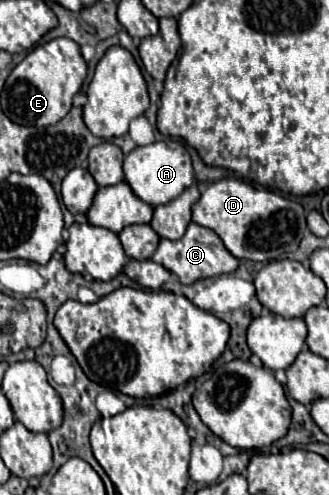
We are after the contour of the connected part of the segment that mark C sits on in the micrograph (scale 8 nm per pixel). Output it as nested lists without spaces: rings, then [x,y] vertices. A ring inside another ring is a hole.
[[[194,222],[188,226],[186,234],[180,240],[162,238],[152,260],[156,264],[162,264],[166,270],[174,272],[182,284],[192,284],[196,280],[220,276],[220,274],[232,274],[238,268],[238,260],[224,248],[222,240],[210,228],[198,226]]]

